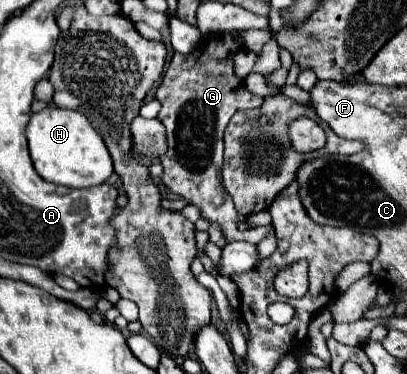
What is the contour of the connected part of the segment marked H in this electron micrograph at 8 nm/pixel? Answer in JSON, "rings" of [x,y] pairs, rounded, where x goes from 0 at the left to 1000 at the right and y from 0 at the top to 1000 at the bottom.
{"rings":[[[120,281],[115,291],[81,302],[66,334],[66,372],[86,457],[120,489],[160,500],[229,500],[258,489],[278,463],[278,425],[263,388],[238,361],[219,318],[194,297]]]}

